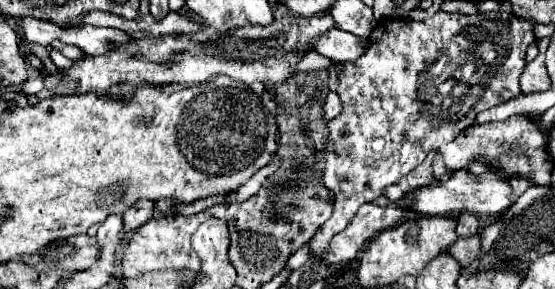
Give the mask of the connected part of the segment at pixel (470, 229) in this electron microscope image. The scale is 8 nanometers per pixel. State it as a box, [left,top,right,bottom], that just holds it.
[457,214,479,236]

